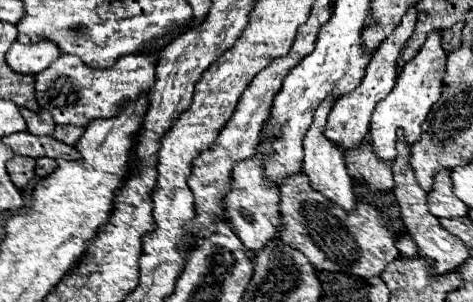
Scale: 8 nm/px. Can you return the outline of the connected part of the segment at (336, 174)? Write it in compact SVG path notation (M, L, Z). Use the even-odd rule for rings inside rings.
M329 96L327 100L323 100L323 104L319 104L319 108L315 110L311 128L307 130L305 138L303 138L303 150L305 150L305 158L303 158L303 170L307 172L311 186L315 190L319 190L323 196L327 196L331 202L339 204L343 210L353 210L355 208L355 194L353 194L353 186L351 186L351 176L347 174L345 168L345 156L343 150L339 150L339 146L331 140L325 138L325 124L327 124L327 116L333 108L333 96Z

